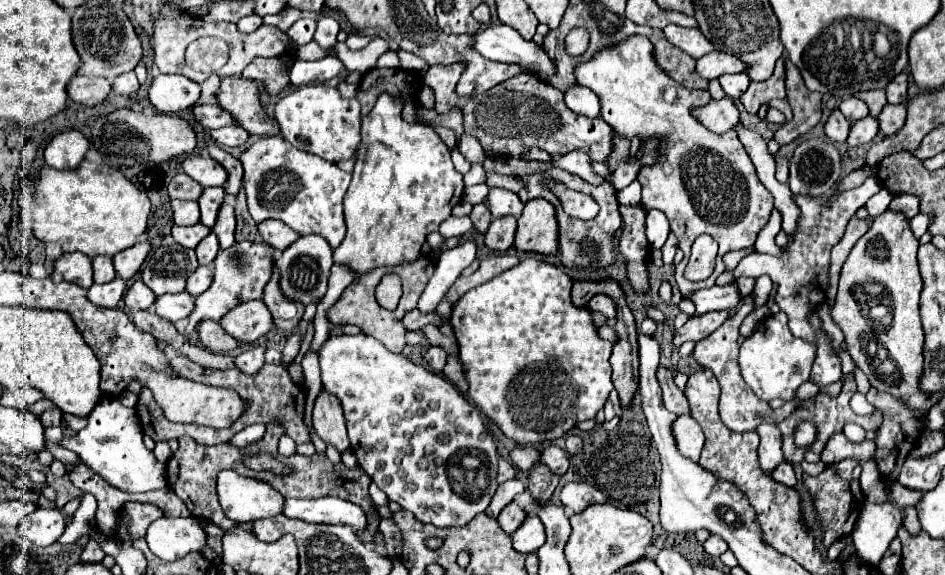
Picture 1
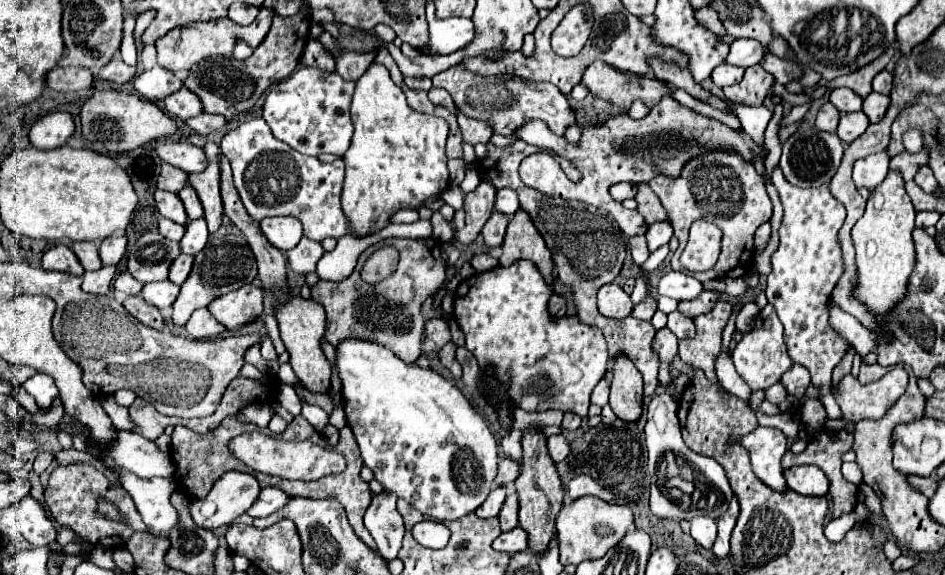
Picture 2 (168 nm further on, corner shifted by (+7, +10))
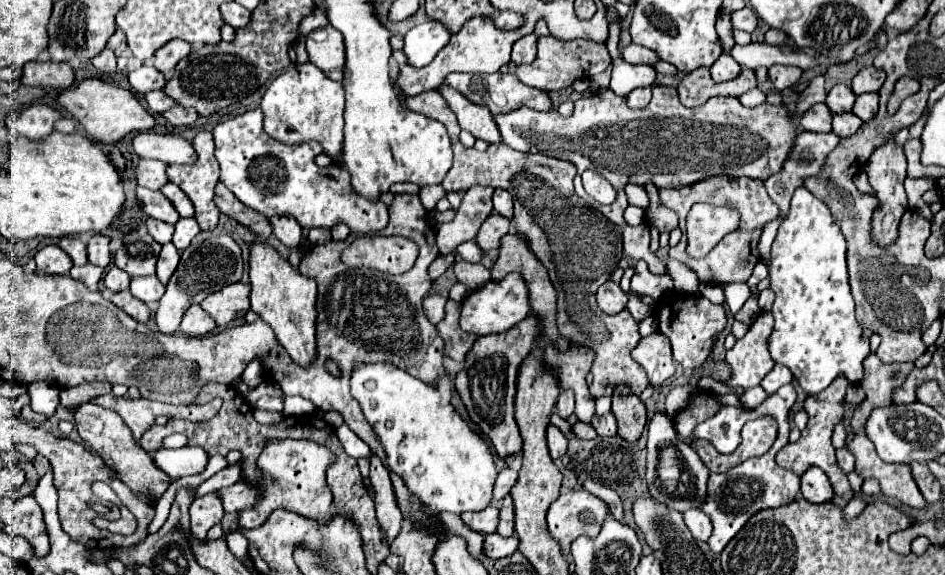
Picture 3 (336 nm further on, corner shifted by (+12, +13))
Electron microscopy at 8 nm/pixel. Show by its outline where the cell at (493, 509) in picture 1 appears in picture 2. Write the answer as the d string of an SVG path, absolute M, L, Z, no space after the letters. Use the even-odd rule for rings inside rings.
M498 486L496 490L490 492L490 496L484 500L482 506L478 506L476 516L480 518L490 518L490 516L498 516L502 504L504 504L504 496L506 496L506 486Z

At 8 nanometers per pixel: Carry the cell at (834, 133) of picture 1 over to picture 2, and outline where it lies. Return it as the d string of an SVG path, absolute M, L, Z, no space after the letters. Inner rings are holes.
M826 102L816 118L816 126L818 130L826 130L826 132L836 132L838 128L838 120L840 120L840 112L834 108L834 104Z

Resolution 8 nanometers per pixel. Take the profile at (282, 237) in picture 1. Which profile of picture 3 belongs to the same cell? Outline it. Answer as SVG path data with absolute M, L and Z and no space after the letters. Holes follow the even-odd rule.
M275 215L271 219L271 225L273 225L273 233L277 235L281 243L285 243L287 247L299 247L303 233L301 233L301 225L297 223L297 219L287 217L287 215Z

